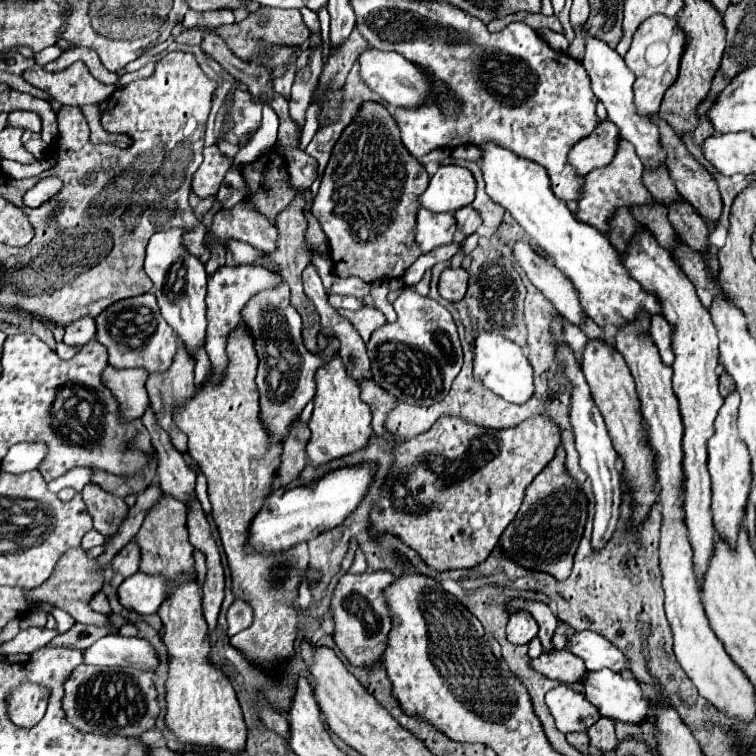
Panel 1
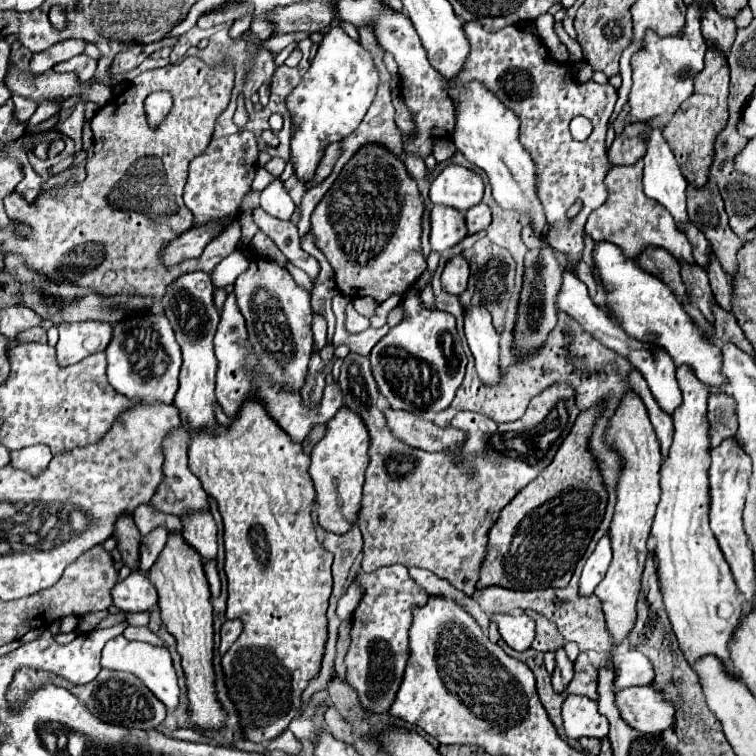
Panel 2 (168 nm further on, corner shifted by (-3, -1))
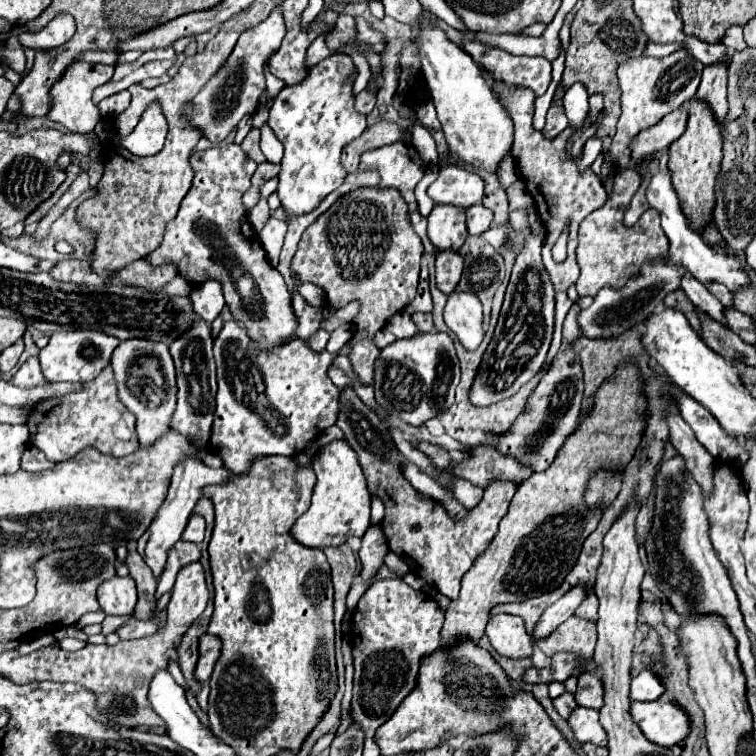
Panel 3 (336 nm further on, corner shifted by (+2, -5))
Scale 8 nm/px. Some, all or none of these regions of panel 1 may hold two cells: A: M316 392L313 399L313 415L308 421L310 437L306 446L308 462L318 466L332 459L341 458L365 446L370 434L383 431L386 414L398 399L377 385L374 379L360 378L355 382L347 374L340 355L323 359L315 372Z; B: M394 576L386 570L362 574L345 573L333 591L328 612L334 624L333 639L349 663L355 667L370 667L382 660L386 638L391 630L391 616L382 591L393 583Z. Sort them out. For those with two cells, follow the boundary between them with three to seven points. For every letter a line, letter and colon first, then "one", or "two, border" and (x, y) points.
A: two, border (358, 382), (357, 387), (360, 398), (370, 409), (371, 427), (374, 432)
B: one

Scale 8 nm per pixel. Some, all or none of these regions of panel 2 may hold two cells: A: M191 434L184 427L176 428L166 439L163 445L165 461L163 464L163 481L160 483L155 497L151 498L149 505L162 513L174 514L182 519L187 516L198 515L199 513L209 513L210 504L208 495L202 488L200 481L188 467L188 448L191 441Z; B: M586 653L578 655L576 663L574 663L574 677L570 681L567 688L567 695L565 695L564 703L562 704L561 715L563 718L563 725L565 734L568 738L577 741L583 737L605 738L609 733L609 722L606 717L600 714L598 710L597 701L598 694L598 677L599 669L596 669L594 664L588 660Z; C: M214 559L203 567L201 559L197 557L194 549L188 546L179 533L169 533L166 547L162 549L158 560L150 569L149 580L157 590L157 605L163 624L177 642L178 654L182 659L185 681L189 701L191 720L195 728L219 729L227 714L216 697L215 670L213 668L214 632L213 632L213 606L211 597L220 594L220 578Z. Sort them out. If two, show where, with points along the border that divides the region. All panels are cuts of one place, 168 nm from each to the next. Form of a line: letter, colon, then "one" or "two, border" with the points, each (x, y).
A: one
B: two, border (567, 694), (582, 694), (596, 701)
C: two, border (205, 567), (204, 575), (211, 596)

